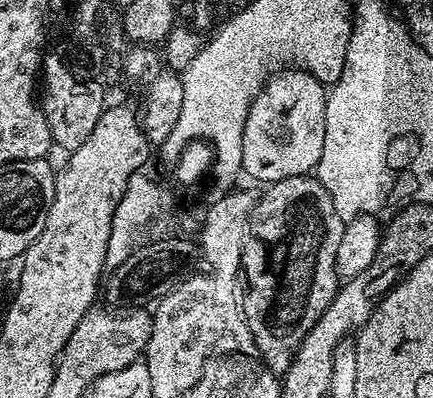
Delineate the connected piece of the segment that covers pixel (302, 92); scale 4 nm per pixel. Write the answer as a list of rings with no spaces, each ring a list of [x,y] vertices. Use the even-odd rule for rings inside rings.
[[[282,70],[277,74],[271,75],[262,88],[261,94],[250,103],[248,110],[248,118],[244,122],[244,130],[242,131],[242,171],[248,177],[254,180],[266,180],[265,182],[273,182],[275,180],[283,180],[284,178],[292,178],[293,176],[304,176],[313,173],[320,162],[320,154],[324,150],[324,118],[326,117],[326,98],[328,95],[327,85],[320,83],[316,77],[310,72],[301,70]]]

